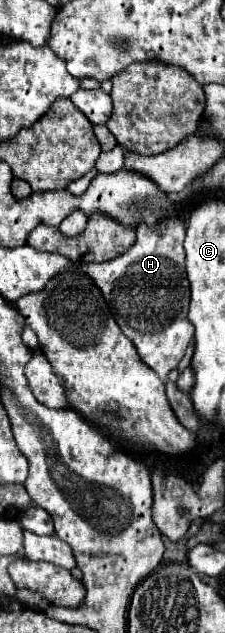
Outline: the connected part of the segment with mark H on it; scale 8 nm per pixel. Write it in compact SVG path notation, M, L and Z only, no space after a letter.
M165 219L157 227L141 225L141 229L137 229L137 241L127 253L107 263L91 263L77 267L81 275L89 275L89 279L95 281L107 305L111 307L113 315L117 317L121 331L133 341L141 361L147 367L151 367L161 381L167 381L167 373L177 367L177 363L185 355L187 345L193 339L193 325L185 319L189 309L189 281L185 275L183 237L185 237L185 225L181 219Z

